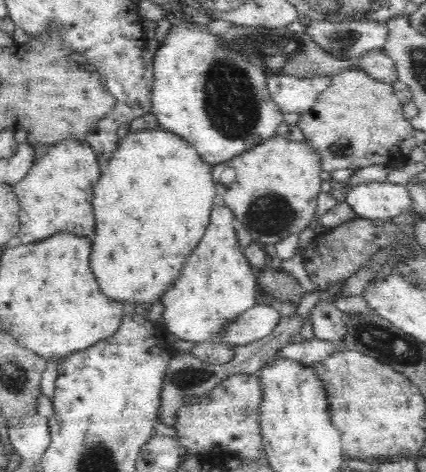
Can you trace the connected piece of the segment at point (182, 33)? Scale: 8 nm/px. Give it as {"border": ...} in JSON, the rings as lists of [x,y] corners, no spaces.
{"border":[[[180,20],[179,24],[170,29],[167,38],[157,49],[153,67],[150,105],[159,129],[174,133],[194,146],[206,164],[214,167],[229,162],[247,149],[256,148],[258,144],[264,144],[279,135],[283,113],[270,97],[264,70],[250,64],[238,54],[228,54],[226,50],[222,50],[218,46],[218,35],[206,30],[206,25]]]}

